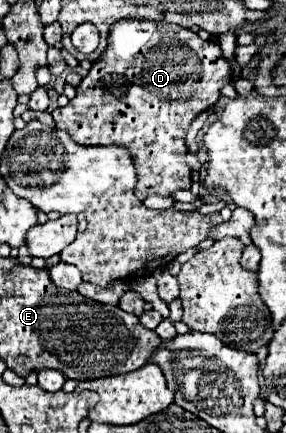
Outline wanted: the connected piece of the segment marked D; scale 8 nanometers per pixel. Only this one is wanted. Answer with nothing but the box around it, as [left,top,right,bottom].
[51,20,231,200]

